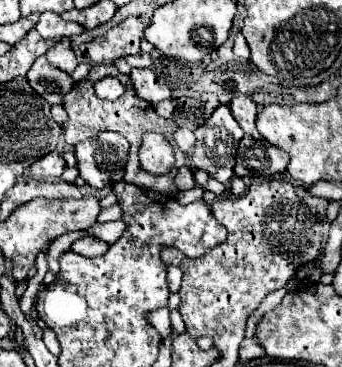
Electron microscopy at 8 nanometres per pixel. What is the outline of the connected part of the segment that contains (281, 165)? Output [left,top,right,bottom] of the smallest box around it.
[235,136,289,176]

